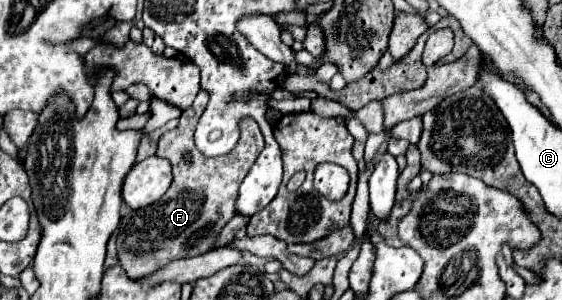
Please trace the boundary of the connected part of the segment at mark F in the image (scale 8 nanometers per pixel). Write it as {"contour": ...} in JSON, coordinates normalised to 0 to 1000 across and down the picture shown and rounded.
{"contour":[[[354,300],[347,340],[340,360],[326,367],[319,393],[319,420],[304,440],[294,440],[283,460],[279,520],[297,527],[308,553],[308,613],[290,647],[290,660],[262,693],[222,707],[212,753],[212,793],[208,793],[208,833],[212,833],[212,873],[230,927],[247,933],[262,913],[272,913],[286,887],[297,887],[301,873],[315,860],[336,860],[354,853],[383,827],[390,773],[397,753],[415,727],[418,673],[422,673],[422,633],[450,553],[454,527],[468,500],[468,447],[450,407],[450,393],[429,400],[429,460],[422,487],[390,527],[365,527],[343,473],[343,440],[351,420],[351,400],[358,393],[365,353],[372,340],[372,307]]]}

